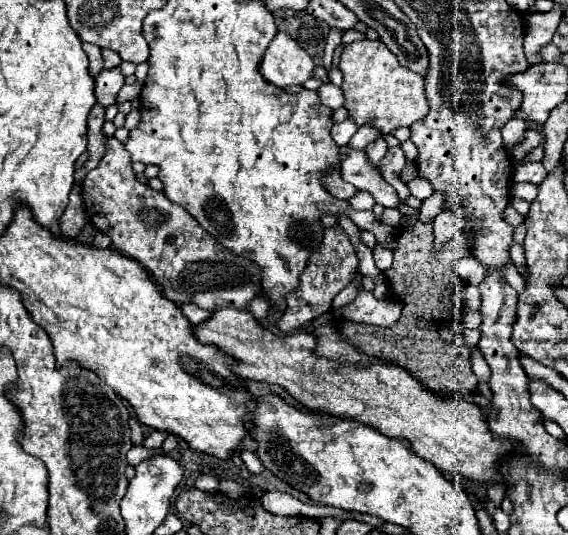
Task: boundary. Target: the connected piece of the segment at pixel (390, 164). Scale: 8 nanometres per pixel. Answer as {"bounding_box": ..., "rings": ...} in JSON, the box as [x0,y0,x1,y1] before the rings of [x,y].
{"bounding_box":[381,147,409,203],"rings":[[[389,147],[387,155],[383,159],[383,165],[381,165],[381,175],[395,187],[401,203],[405,203],[405,197],[409,197],[407,185],[399,179],[399,171],[405,167],[405,163],[407,163],[407,159],[405,159],[403,149],[401,147]]]}

